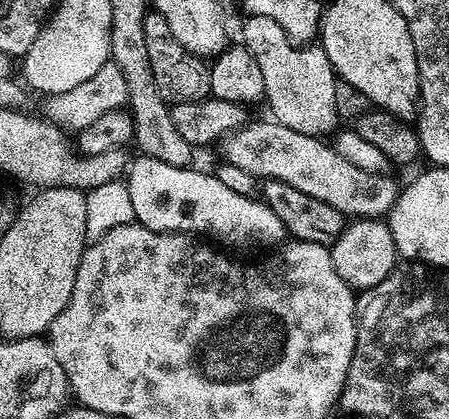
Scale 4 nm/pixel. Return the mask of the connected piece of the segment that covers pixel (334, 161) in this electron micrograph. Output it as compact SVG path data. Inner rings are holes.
M252 122L233 133L223 145L226 160L255 178L286 182L286 186L294 186L294 190L302 190L302 194L310 194L310 198L334 206L334 210L346 218L384 218L392 211L402 188L391 180L391 175L358 170L358 166L346 162L331 143L323 144L321 137L307 136L275 122L267 123Z

